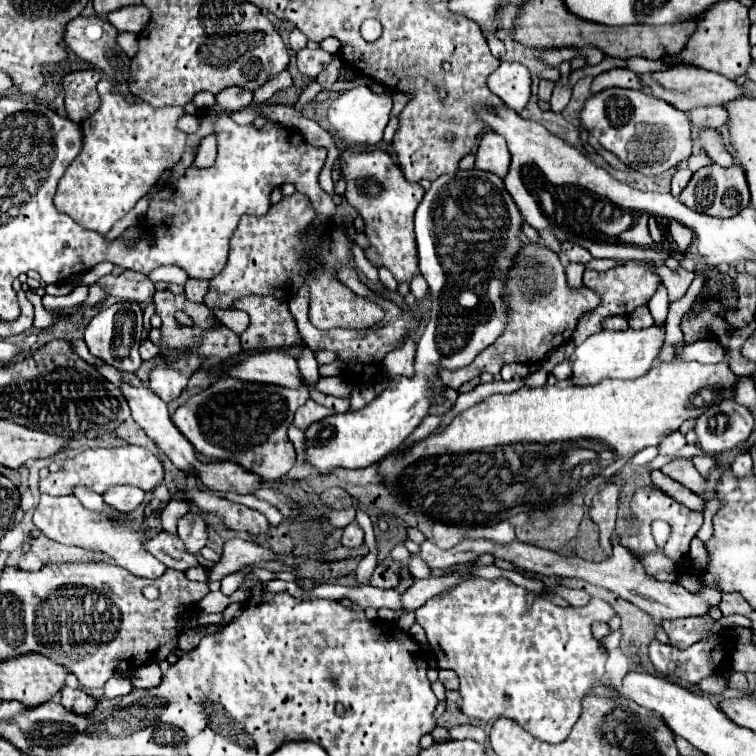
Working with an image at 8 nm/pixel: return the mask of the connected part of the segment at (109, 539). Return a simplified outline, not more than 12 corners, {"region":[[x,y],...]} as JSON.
{"region":[[41,495],[33,523],[49,539],[101,551],[135,577],[165,565],[147,549],[147,525]]}

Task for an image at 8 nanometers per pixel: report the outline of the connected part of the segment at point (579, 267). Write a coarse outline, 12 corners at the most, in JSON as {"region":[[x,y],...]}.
{"region":[[583,263],[567,265],[567,281],[571,287],[583,283]]}

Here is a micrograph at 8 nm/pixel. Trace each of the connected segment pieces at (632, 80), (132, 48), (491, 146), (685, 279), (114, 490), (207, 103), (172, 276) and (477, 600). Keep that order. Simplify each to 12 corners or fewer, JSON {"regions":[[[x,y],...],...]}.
{"regions":[[[611,69],[591,83],[591,93],[609,87],[641,89],[637,73]],[[119,33],[119,45],[133,57],[137,53],[137,35]],[[487,129],[479,141],[475,167],[505,177],[505,139]],[[651,263],[669,291],[669,302],[681,299],[695,273]],[[111,487],[103,501],[131,513],[145,497],[139,487]],[[201,91],[193,97],[197,109],[215,105],[215,95]],[[157,267],[149,277],[153,283],[185,285],[189,275],[173,267]],[[505,577],[417,609],[461,711],[561,743],[605,673],[593,599]]]}

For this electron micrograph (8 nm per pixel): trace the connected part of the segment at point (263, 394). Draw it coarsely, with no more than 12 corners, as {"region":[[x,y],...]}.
{"region":[[219,379],[175,427],[197,453],[273,481],[309,389]]}

